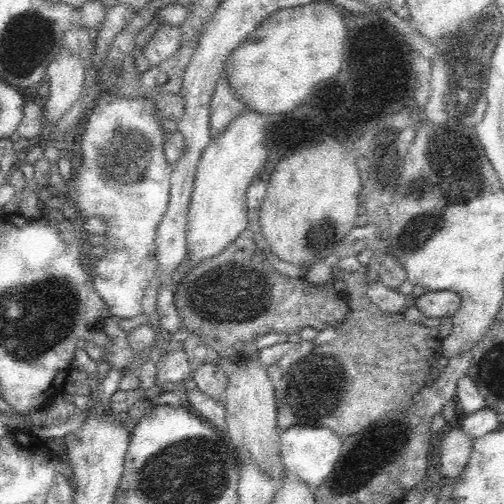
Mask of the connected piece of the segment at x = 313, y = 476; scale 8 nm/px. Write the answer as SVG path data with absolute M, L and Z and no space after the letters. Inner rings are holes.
M293 426L280 431L280 458L285 472L294 479L300 479L308 485L311 491L330 476L334 462L338 460L342 440L332 433L330 428Z

